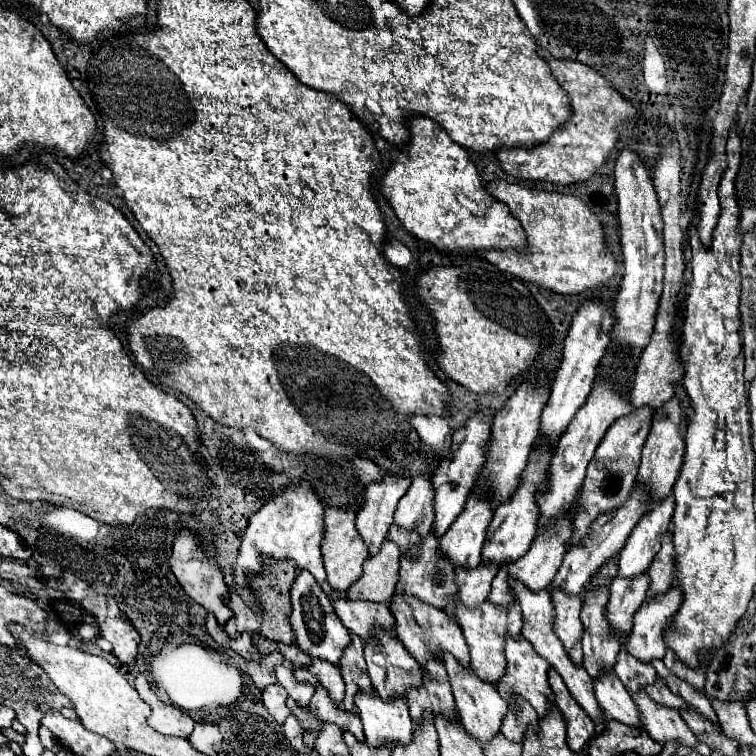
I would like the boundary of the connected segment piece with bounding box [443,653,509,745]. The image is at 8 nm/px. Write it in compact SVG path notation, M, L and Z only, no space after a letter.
M447 655L443 657L443 663L447 665L447 673L449 673L449 683L453 687L453 695L455 695L455 703L457 703L457 711L459 711L459 719L461 719L461 725L465 727L467 735L471 735L479 745L487 745L491 743L491 739L495 739L495 735L499 735L499 729L501 729L501 723L503 723L503 717L507 715L507 703L499 697L497 693L497 687L491 685L491 683L485 683L481 681L471 669L463 669L453 655Z

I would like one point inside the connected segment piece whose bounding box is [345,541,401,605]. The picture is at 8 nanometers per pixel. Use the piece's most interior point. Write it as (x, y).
(377, 583)

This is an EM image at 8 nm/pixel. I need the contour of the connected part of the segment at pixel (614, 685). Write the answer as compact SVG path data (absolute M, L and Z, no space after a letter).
M607 671L601 679L595 679L595 697L607 717L629 727L643 727L639 707L635 707L635 701L613 671Z

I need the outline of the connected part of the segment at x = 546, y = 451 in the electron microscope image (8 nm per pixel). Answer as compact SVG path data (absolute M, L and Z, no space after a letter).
M537 445L531 455L529 455L529 463L527 463L527 469L523 471L523 477L521 477L521 483L517 487L517 491L513 493L513 497L499 505L493 513L493 519L489 523L489 529L487 529L487 537L485 537L485 543L483 543L483 563L497 563L497 565L503 565L503 563L511 563L511 561L517 561L521 559L529 547L531 547L531 541L535 539L537 535L537 503L535 503L535 495L537 491L545 491L545 475L547 475L547 467L549 467L549 459L551 459L551 449L545 447L545 445Z

